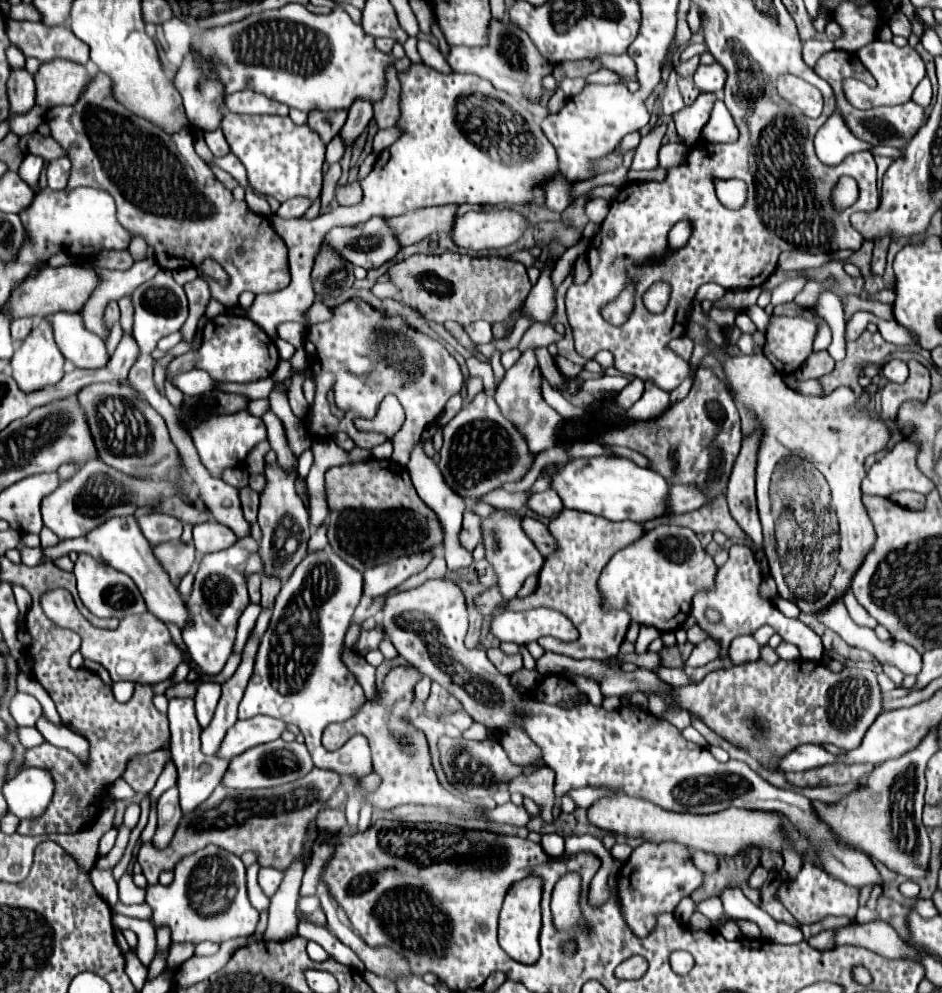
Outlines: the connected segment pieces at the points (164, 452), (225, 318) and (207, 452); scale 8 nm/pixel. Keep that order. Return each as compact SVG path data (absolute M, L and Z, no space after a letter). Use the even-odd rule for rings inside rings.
M91 384L79 390L77 400L85 414L97 456L129 476L177 476L177 448L169 438L165 420L127 384Z
M221 314L205 324L201 348L197 352L187 352L183 356L177 356L169 364L167 374L179 374L199 368L205 370L217 382L245 384L245 382L257 382L269 378L277 368L277 364L279 364L277 346L261 328L257 328L257 324L241 316L237 318L235 314Z
M243 410L243 412L237 412L233 416L209 418L205 424L201 424L199 428L195 428L191 432L191 440L197 448L201 464L209 470L209 474L213 478L221 478L223 470L243 466L247 454L255 448L255 444L267 440L267 430L265 430L265 424L261 418L251 416L249 412Z

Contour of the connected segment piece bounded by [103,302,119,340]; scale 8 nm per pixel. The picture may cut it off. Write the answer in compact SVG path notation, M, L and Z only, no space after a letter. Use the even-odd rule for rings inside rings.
M109 302L109 304L105 306L105 314L103 314L103 322L105 322L105 328L107 328L107 334L105 334L103 340L107 340L111 328L113 328L113 324L115 324L117 320L119 320L119 306L117 306L117 302Z

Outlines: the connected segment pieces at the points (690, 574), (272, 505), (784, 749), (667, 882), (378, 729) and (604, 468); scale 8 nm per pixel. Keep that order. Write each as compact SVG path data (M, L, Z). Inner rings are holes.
M659 524L647 530L639 540L619 550L609 564L603 568L599 578L599 592L601 592L601 606L605 612L609 610L625 610L631 616L631 622L639 626L653 626L659 632L675 632L679 630L691 614L691 598L701 588L711 588L715 578L717 566L713 558L701 546L697 534L689 528Z
M267 466L265 476L267 476L267 486L261 492L261 506L259 506L259 526L263 532L263 538L259 540L259 558L263 562L261 574L277 576L281 582L285 582L293 574L293 568L307 556L309 512L293 486L297 472L289 474L285 470L281 470L279 466L275 466L275 468ZM289 538L297 540L295 552L285 552L285 542Z
M757 660L727 670L715 670L707 674L697 686L673 688L673 694L677 694L677 702L683 708L697 712L713 732L743 748L771 770L777 770L777 766L769 762L769 756L783 756L805 742L861 742L881 712L881 690L877 676L871 670L845 666L841 674L833 674L821 662L807 660L779 660L775 666Z
M645 842L633 850L629 860L623 862L617 882L621 888L621 908L629 928L639 936L645 938L655 924L655 916L659 912L673 912L683 896L689 896L695 888L701 886L703 872L697 870L685 846L667 842L667 844L651 844Z
M397 666L393 668L385 680L383 688L377 692L375 700L365 700L365 704L357 710L353 718L339 724L329 724L322 734L322 744L327 750L339 750L351 736L363 734L369 740L371 754L373 754L373 772L381 776L381 784L365 796L365 802L379 810L389 810L403 804L419 804L439 810L445 816L453 818L475 818L491 822L487 816L487 808L465 802L443 788L439 782L433 766L427 738L421 730L417 730L409 720L407 714L413 708L413 688L417 680L421 680L421 672L413 666Z
M579 458L567 466L559 466L559 472L553 476L553 484L563 500L565 508L581 510L589 514L599 514L611 522L647 522L669 512L669 484L661 474L649 468L639 468L627 458Z

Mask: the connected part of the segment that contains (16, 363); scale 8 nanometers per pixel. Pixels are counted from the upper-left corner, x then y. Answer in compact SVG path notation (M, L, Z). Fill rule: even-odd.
M39 322L11 358L13 378L23 392L53 386L63 378L63 354L59 352L51 326Z

